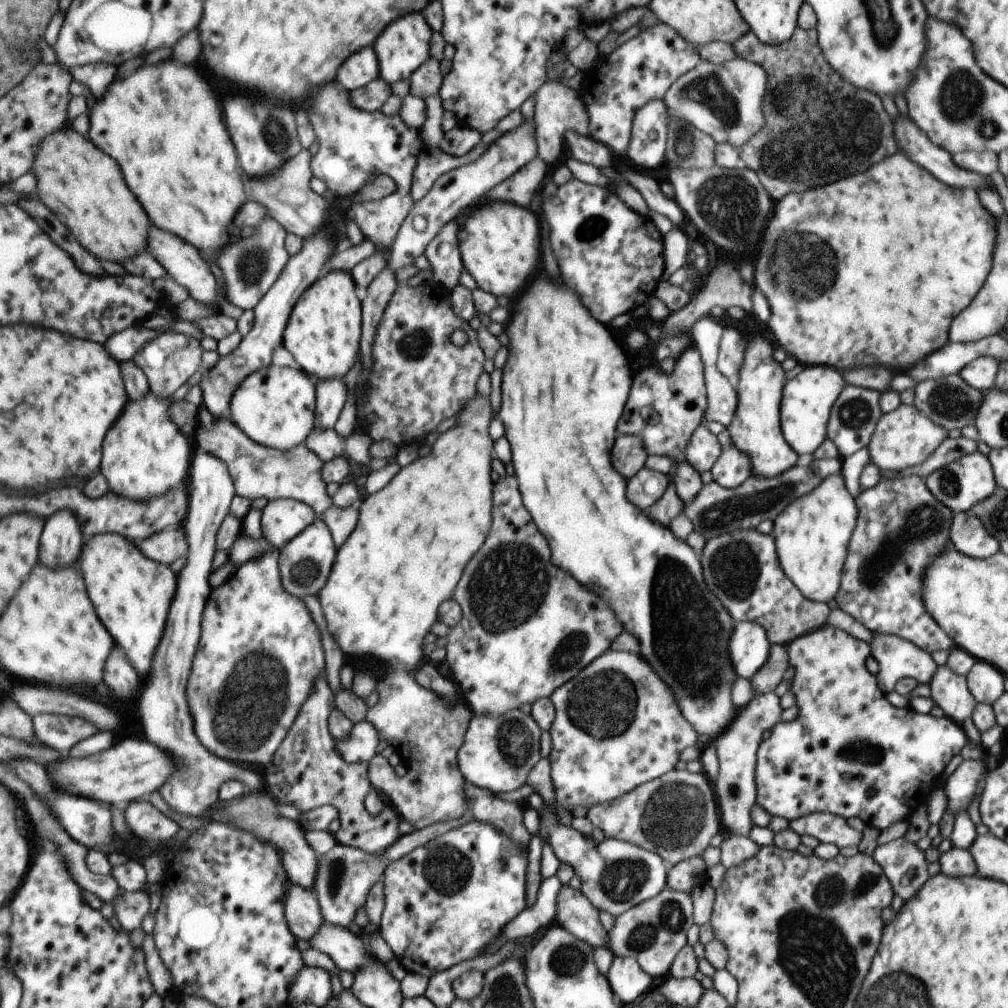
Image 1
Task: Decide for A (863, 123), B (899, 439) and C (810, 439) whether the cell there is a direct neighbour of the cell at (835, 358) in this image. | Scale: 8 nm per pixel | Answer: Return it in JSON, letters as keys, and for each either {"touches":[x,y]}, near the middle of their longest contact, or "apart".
{"A":{"touches":[837,179]},"B":"apart","C":{"touches":[822,364]}}

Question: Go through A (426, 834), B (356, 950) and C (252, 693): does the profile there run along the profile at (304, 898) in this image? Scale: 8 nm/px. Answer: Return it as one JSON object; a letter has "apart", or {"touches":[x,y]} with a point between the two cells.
{"A":{"touches":[319,905]},"B":{"touches":[317,932]},"C":"apart"}

